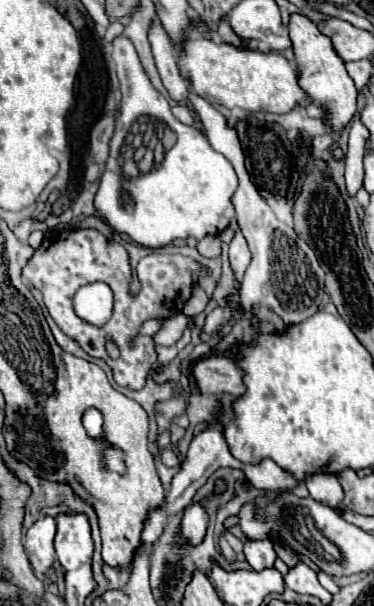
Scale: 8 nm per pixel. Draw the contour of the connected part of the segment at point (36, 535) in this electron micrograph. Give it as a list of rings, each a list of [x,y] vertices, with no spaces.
[[[46,515],[46,517],[40,517],[38,521],[34,521],[34,525],[22,537],[24,549],[30,555],[30,565],[36,573],[46,573],[52,565],[54,533],[56,533],[56,521]]]

